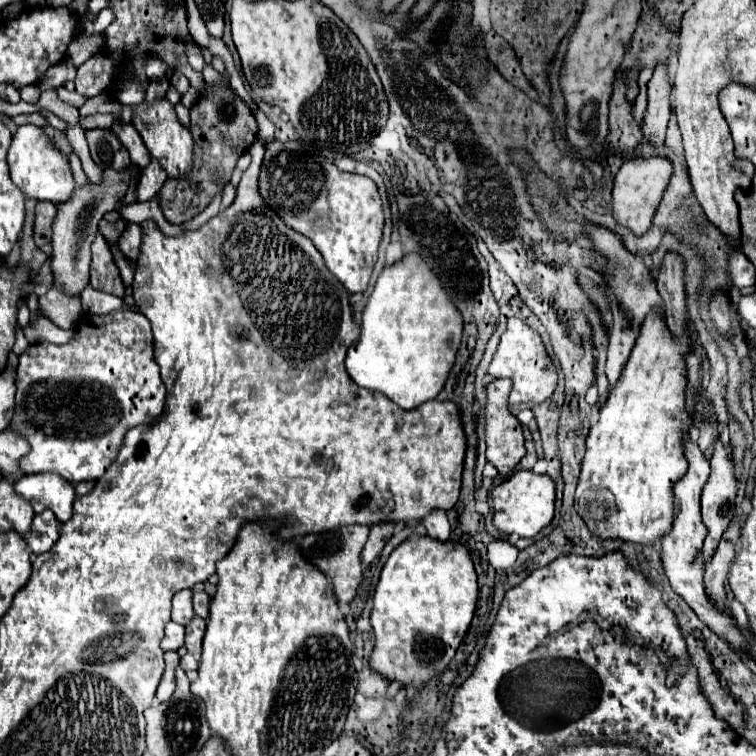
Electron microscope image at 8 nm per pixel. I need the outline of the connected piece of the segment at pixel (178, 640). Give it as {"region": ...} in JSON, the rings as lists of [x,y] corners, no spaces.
{"region":[[[170,621],[166,625],[166,635],[162,639],[162,649],[164,651],[176,651],[182,645],[184,645],[184,627],[174,623],[174,621]]]}

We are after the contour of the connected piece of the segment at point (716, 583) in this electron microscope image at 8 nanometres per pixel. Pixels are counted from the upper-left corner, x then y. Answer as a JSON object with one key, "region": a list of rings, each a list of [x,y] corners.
{"region":[[[732,523],[726,529],[726,533],[724,533],[724,537],[722,537],[722,541],[720,541],[714,557],[712,557],[712,561],[706,565],[706,575],[704,575],[706,593],[720,607],[724,607],[724,601],[726,601],[724,583],[726,583],[732,559],[736,555],[736,543],[738,543],[738,539],[740,539],[740,525]]]}

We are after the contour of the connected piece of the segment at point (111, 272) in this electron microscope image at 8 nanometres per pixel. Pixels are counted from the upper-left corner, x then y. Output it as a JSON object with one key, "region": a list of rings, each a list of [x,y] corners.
{"region":[[[98,233],[94,243],[92,243],[92,269],[90,269],[90,283],[94,289],[116,295],[116,297],[124,297],[124,283],[120,277],[120,271],[116,267],[114,255],[110,251],[110,247],[106,245],[104,237]]]}

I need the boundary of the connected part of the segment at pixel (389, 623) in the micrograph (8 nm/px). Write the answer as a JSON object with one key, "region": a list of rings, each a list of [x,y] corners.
{"region":[[[410,535],[402,545],[392,551],[376,585],[374,609],[370,617],[376,633],[376,647],[370,659],[372,669],[388,677],[390,681],[402,681],[404,687],[412,685],[420,689],[432,675],[440,675],[442,671],[446,671],[470,627],[476,599],[476,571],[472,565],[472,557],[462,543],[438,541],[430,535]]]}

